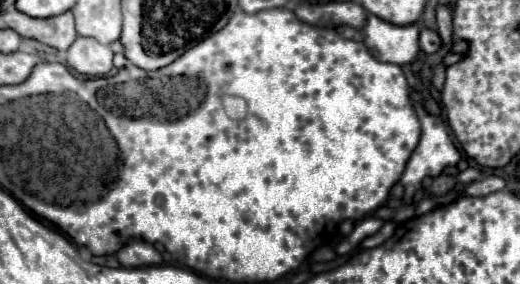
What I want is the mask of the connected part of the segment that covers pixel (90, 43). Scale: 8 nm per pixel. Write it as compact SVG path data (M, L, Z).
M79 36L65 52L67 64L79 74L101 78L113 70L113 52L109 46L99 44L95 38Z

